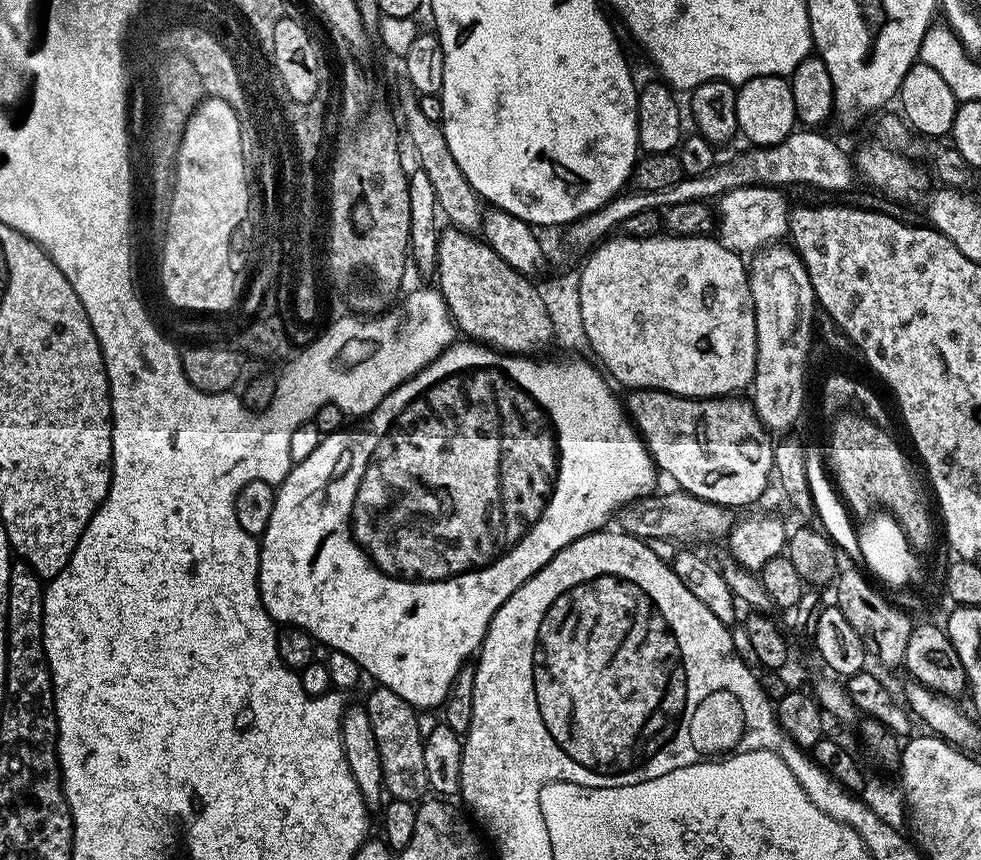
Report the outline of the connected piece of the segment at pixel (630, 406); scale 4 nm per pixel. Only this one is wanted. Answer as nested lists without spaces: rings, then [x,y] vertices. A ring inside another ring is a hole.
[[[637,388],[635,390],[629,391],[627,395],[628,395],[628,400],[626,396],[626,411],[627,411],[629,420],[631,420],[632,422],[633,428],[635,428],[636,431],[640,433],[640,439],[643,440],[645,446],[648,447],[648,453],[652,455],[653,464],[656,465],[657,469],[659,469],[659,471],[663,473],[663,475],[665,472],[665,474],[668,475],[669,478],[672,479],[674,483],[676,483],[673,485],[679,486],[681,489],[683,489],[683,491],[690,493],[691,496],[697,496],[698,498],[707,500],[709,505],[716,506],[716,504],[721,504],[721,506],[724,508],[744,508],[745,507],[744,509],[747,509],[749,506],[752,506],[752,505],[747,506],[747,504],[754,503],[755,500],[758,499],[759,496],[762,495],[763,492],[767,490],[768,476],[770,480],[770,477],[773,475],[773,472],[774,472],[774,469],[772,466],[772,450],[774,447],[774,440],[773,440],[773,437],[770,435],[768,429],[765,428],[763,422],[758,418],[758,414],[754,410],[754,406],[752,405],[751,399],[737,398],[735,395],[726,396],[723,398],[689,398],[686,396],[676,396],[673,392],[657,392],[656,389],[654,388]]]

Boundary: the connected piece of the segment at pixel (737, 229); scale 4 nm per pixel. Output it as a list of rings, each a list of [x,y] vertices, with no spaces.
[[[776,186],[739,188],[725,192],[718,200],[718,239],[730,250],[755,254],[761,248],[775,245],[789,235],[790,203]]]

